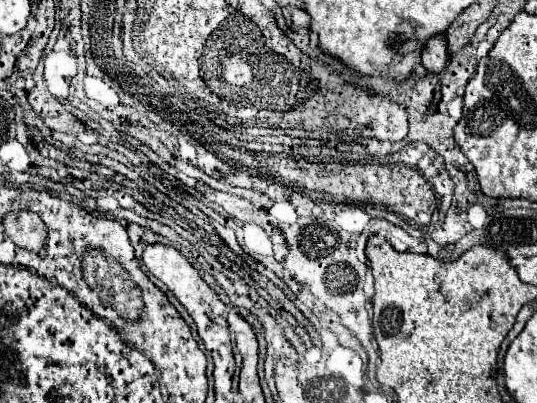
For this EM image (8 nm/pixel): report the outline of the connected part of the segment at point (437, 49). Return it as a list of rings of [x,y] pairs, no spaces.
[[[435,35],[427,41],[421,53],[423,65],[429,73],[441,73],[447,65],[447,39],[445,35]]]

